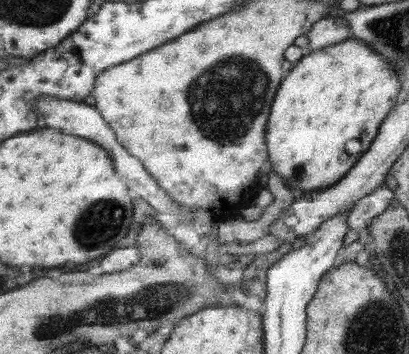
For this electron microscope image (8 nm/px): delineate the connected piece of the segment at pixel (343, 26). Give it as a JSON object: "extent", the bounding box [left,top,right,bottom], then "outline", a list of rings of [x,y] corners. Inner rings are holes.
{"extent":[309,17,352,52],"outline":[[[329,17],[317,21],[309,31],[310,52],[319,50],[329,45],[334,45],[352,36],[348,34],[350,23],[343,17]]]}

